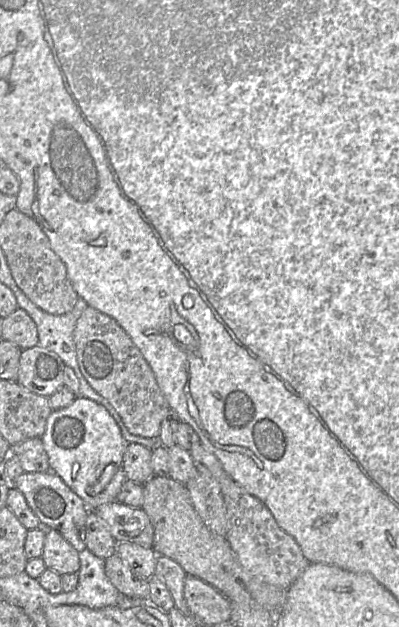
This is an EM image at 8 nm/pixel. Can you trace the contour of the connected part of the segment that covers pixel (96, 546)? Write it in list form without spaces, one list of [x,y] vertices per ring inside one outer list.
[[[94,511],[88,513],[84,527],[84,541],[90,552],[103,559],[114,554],[118,544],[105,522]]]

